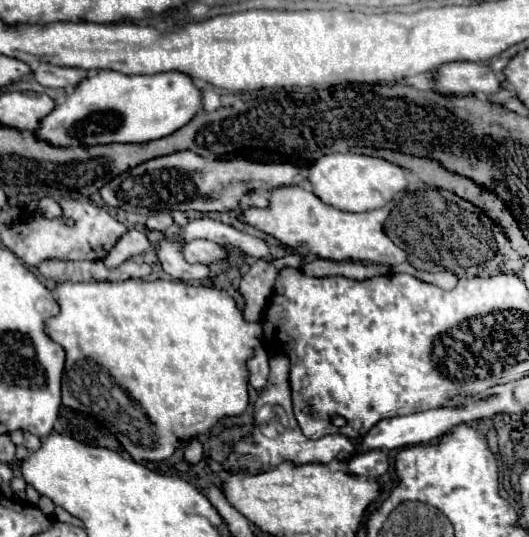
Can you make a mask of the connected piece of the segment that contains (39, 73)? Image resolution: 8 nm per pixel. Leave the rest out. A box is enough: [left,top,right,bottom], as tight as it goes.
[32,64,86,88]

